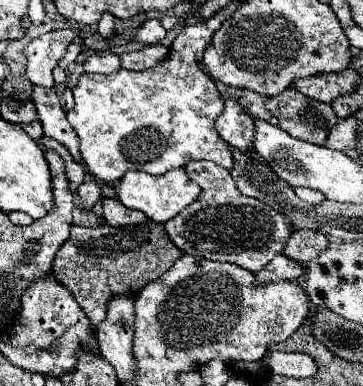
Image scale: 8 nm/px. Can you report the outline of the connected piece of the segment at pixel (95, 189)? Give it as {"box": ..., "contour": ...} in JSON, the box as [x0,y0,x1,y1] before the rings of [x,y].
{"box":[79,166,101,210],"contour":[[[85,166],[85,180],[83,184],[79,186],[79,198],[83,200],[83,206],[89,210],[93,208],[93,204],[99,200],[101,196],[101,186],[97,182],[97,178],[93,178],[89,172],[87,172],[87,166]]]}

